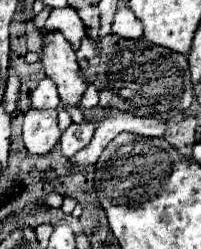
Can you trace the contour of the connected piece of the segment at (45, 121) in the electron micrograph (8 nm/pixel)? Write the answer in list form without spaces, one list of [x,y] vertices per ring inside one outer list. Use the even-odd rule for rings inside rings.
[[[30,107],[24,115],[22,137],[24,145],[30,153],[40,155],[48,153],[60,139],[60,127],[56,119],[56,111],[52,109],[34,109]]]

